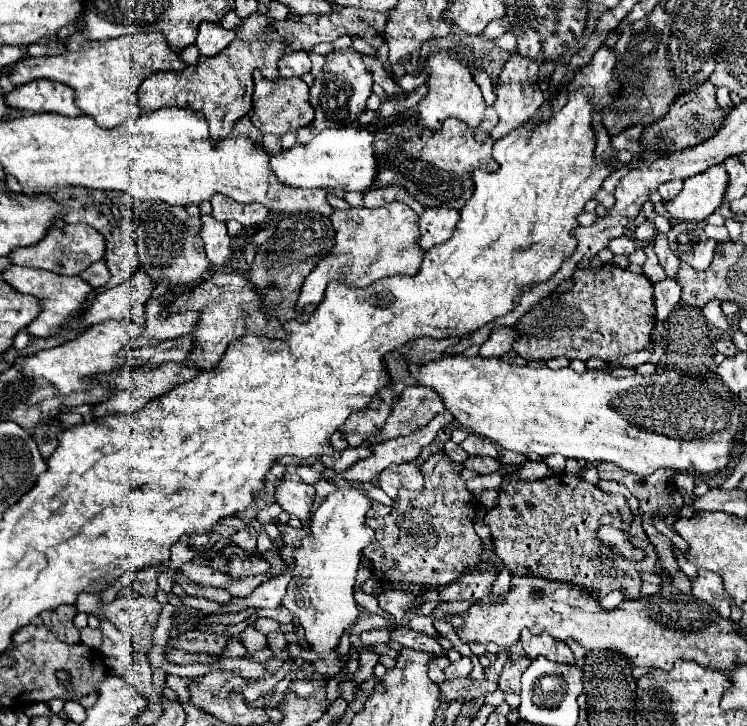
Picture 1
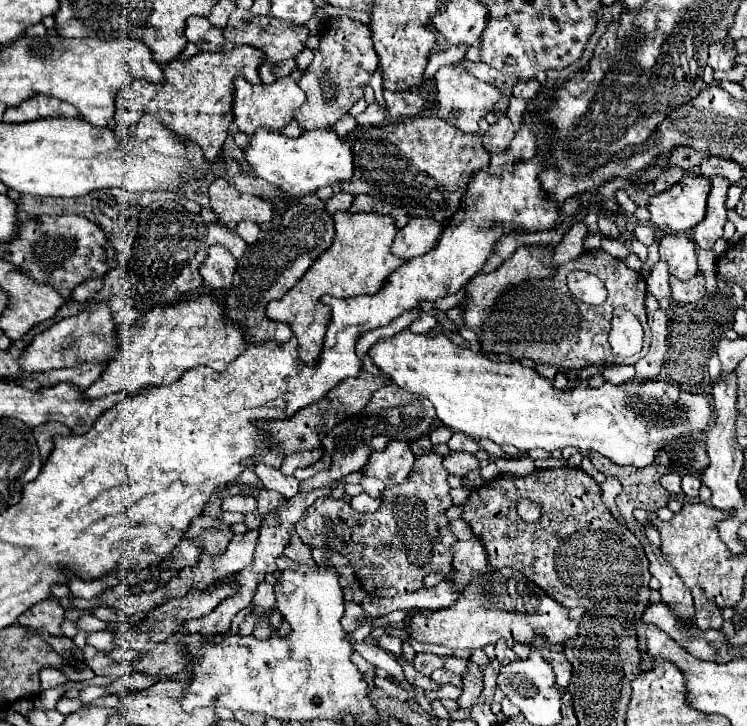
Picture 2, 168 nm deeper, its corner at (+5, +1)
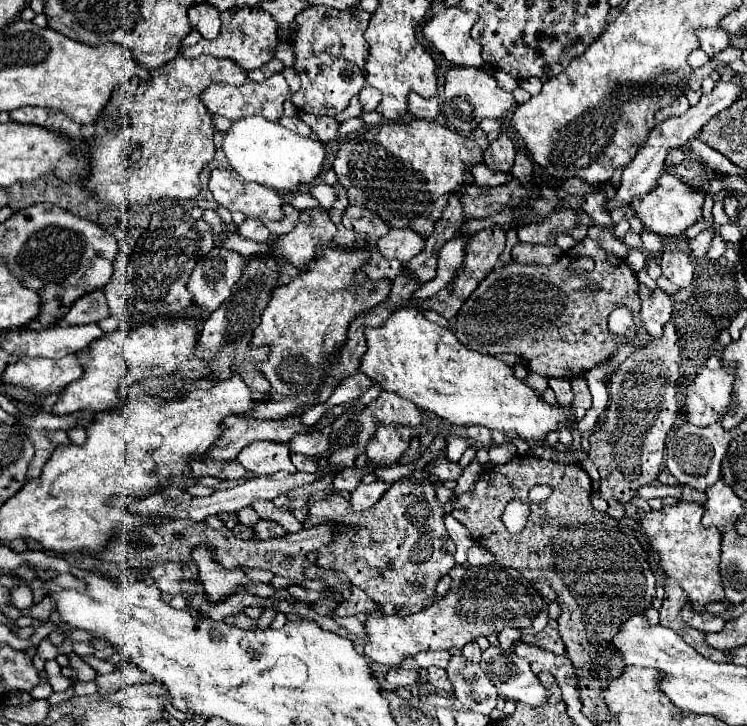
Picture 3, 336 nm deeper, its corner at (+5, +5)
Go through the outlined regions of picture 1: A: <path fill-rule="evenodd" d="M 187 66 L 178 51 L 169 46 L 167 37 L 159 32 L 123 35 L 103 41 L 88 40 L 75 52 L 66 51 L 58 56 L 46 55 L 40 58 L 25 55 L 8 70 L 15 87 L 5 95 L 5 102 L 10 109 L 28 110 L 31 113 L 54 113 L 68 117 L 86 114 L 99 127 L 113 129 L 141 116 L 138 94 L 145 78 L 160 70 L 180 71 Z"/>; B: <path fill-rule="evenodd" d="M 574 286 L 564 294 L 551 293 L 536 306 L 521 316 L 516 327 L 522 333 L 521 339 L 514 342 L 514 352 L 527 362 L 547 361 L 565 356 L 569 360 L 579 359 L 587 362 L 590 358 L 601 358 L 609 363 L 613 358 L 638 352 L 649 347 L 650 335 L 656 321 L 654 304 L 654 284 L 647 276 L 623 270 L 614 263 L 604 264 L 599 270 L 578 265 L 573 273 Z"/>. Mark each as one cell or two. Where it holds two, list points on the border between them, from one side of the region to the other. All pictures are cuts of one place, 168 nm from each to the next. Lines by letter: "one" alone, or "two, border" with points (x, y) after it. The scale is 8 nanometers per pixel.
A: two, border (14, 85), (35, 78), (48, 78), (65, 83), (74, 92), (74, 103), (82, 113)
B: one

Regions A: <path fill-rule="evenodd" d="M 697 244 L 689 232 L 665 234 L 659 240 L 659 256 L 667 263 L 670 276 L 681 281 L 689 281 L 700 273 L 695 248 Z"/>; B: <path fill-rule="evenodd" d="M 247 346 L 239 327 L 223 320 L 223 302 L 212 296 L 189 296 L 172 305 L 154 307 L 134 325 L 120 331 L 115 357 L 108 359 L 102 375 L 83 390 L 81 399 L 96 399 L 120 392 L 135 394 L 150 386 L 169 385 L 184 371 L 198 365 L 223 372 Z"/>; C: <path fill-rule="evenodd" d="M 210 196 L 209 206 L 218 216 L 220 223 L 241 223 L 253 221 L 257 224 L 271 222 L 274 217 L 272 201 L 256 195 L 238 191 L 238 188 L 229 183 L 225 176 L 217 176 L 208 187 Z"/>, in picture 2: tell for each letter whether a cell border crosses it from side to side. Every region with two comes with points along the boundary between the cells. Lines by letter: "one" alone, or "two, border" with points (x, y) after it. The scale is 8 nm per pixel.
A: one
B: one
C: one

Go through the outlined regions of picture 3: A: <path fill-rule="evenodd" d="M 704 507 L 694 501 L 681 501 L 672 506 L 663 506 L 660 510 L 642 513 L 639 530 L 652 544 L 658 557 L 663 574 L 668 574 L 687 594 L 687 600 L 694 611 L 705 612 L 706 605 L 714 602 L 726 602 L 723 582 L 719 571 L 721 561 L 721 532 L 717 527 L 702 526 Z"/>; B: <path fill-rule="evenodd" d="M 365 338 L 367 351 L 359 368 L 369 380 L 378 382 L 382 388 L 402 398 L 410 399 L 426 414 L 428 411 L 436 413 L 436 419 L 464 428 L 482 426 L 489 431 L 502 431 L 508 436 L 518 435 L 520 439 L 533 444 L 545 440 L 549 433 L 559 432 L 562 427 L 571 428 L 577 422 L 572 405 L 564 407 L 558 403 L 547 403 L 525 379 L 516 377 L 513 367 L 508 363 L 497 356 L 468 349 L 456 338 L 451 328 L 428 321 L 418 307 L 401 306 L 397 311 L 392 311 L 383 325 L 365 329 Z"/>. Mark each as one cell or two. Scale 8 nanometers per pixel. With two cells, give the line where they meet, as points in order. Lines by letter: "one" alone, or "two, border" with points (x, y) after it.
A: one
B: one

